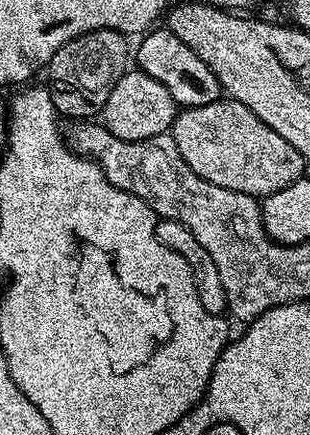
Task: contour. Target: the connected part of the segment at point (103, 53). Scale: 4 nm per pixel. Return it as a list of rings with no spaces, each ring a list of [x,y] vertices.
[[[100,28],[67,42],[50,58],[47,65],[49,97],[62,117],[93,118],[100,113],[107,94],[111,94],[117,79],[126,72],[128,64],[125,63],[128,60],[130,63],[131,44],[129,48],[125,40],[128,40],[126,33]]]

